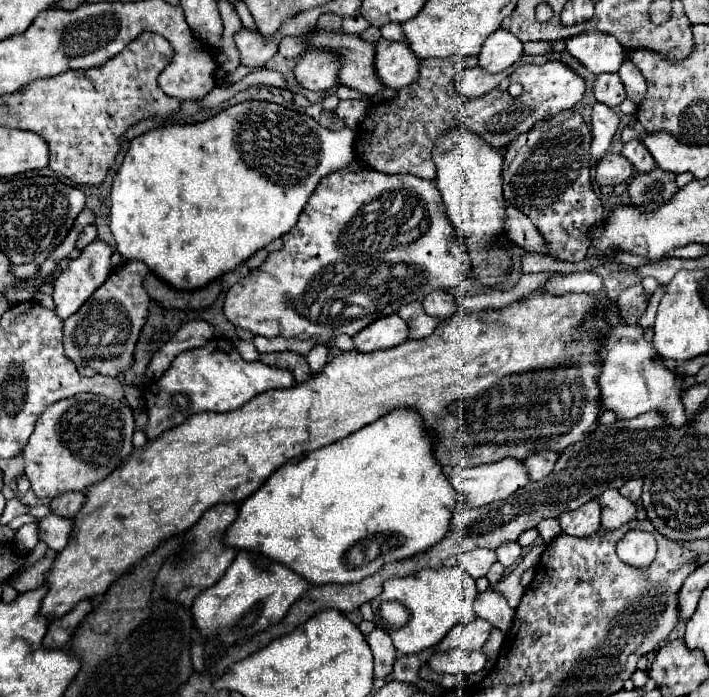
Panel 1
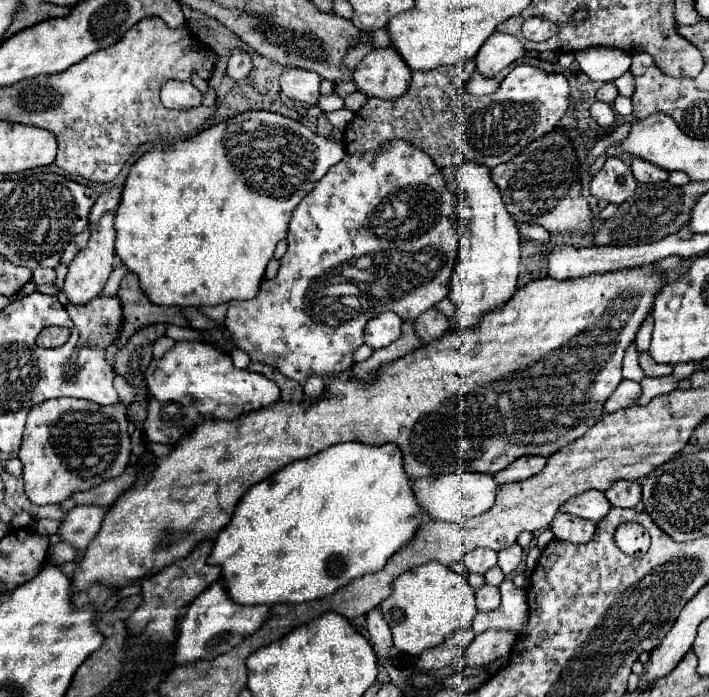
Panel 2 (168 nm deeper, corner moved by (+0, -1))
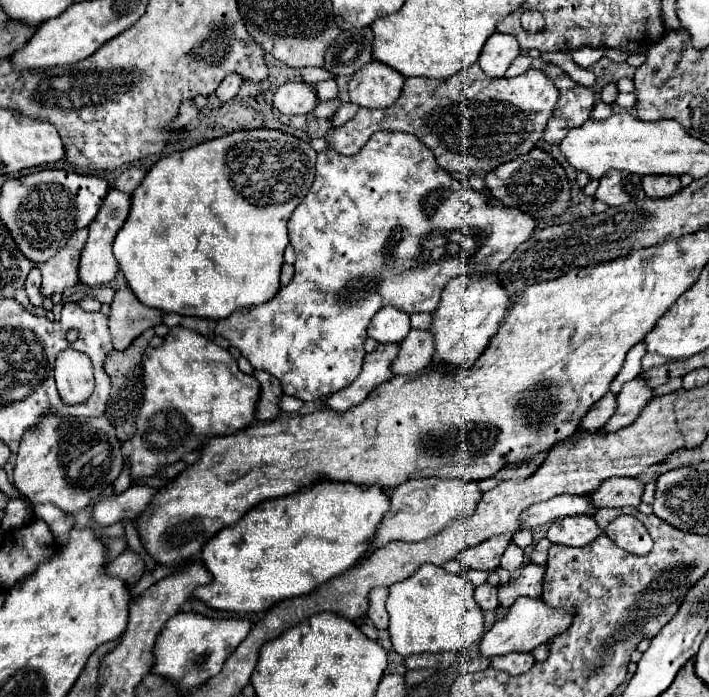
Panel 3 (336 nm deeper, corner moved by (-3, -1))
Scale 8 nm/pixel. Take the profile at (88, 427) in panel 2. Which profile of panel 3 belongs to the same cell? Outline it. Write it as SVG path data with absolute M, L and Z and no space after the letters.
M47 411L37 419L35 427L29 427L21 439L15 463L15 487L25 495L29 503L53 503L65 513L75 513L89 505L109 483L113 483L123 469L121 441L115 435L115 425L107 415L99 417L59 417Z

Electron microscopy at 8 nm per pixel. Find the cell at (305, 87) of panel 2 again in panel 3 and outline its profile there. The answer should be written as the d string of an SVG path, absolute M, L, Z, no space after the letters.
M287 81L273 95L273 107L285 115L307 115L319 103L315 89L305 81Z

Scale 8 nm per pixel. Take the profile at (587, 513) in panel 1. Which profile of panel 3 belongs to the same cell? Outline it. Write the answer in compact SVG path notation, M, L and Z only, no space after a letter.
M563 517L549 527L547 539L551 539L551 543L583 547L591 543L599 533L599 525L593 517Z

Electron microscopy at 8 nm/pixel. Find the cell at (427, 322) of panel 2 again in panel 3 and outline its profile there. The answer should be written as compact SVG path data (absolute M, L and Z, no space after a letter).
M411 329L401 341L399 357L395 359L395 375L415 375L431 365L435 353L435 337L427 329Z

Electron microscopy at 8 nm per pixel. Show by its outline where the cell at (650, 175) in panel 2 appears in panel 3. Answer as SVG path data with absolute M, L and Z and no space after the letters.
M645 175L641 185L647 197L667 197L681 189L681 181L675 175Z

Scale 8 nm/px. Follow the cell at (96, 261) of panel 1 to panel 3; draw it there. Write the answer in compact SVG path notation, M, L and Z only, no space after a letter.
M111 189L103 201L103 207L99 209L99 215L93 219L93 223L89 225L89 237L87 237L87 243L83 247L83 253L81 253L81 261L79 261L79 281L89 285L89 287L101 287L101 285L107 285L109 281L115 279L115 273L119 271L119 265L113 257L113 251L111 251L111 245L113 245L113 239L117 235L117 231L121 229L121 225L125 223L127 215L129 215L129 207L131 207L131 197L121 193L121 191L115 191Z

